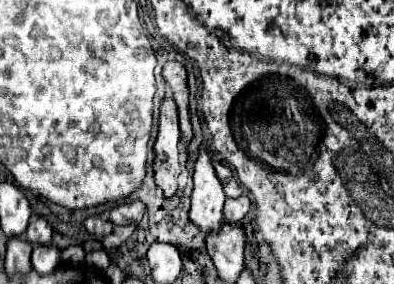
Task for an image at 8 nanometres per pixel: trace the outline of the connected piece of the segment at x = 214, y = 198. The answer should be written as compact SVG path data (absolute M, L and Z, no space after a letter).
M199 149L199 157L195 161L193 181L195 181L195 187L191 193L189 219L195 225L199 225L205 233L219 229L223 223L225 193L209 161L209 155L203 149Z

